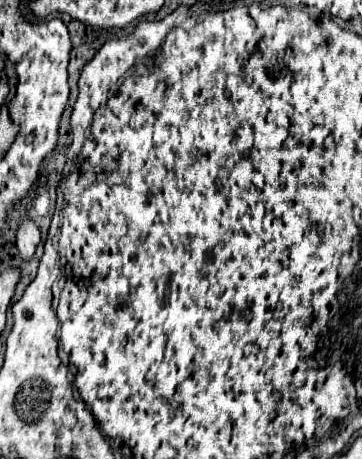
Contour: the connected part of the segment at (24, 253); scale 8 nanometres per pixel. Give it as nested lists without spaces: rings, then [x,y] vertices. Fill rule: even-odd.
[[[26,220],[18,226],[18,240],[16,240],[16,246],[18,246],[18,252],[20,252],[20,258],[24,262],[28,262],[40,242],[40,230],[38,226],[32,222],[32,220]]]

